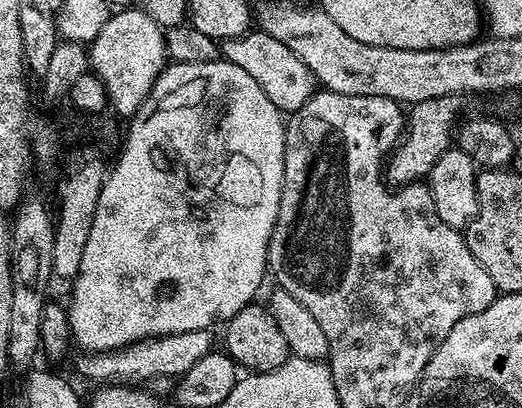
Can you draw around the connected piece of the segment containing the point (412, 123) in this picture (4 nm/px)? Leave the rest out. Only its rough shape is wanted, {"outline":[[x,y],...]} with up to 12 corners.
{"outline":[[463,95],[411,105],[389,185],[423,181],[453,147]]}

